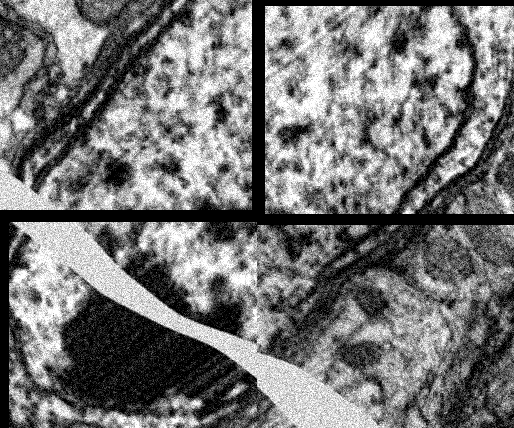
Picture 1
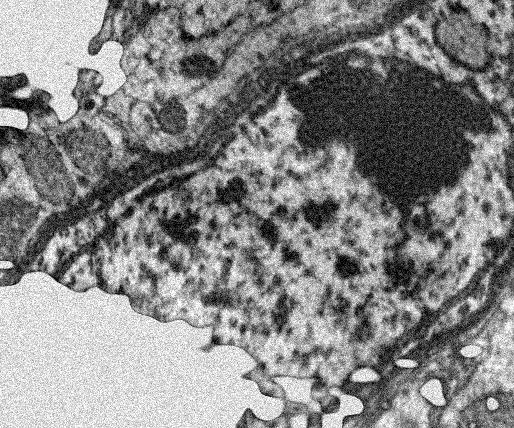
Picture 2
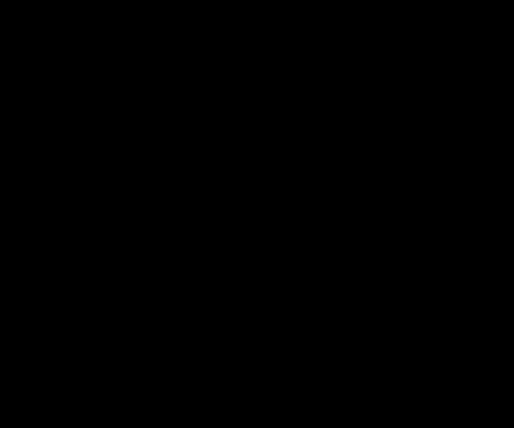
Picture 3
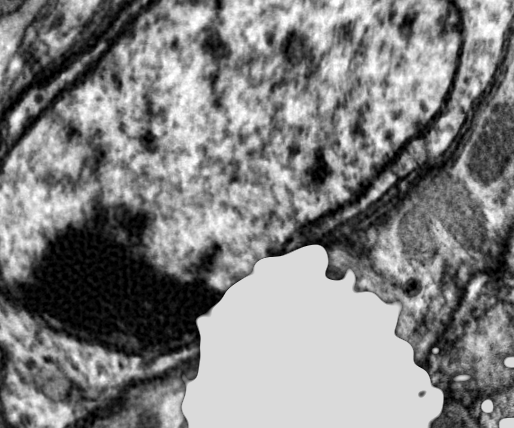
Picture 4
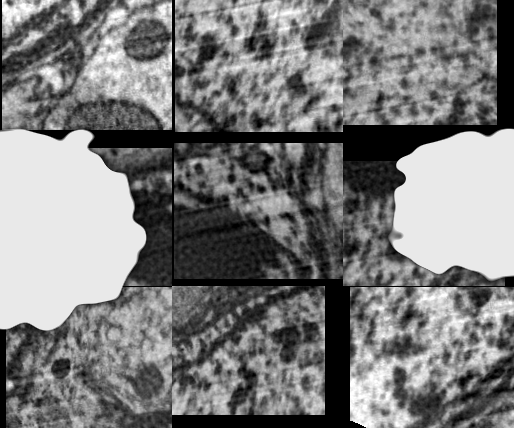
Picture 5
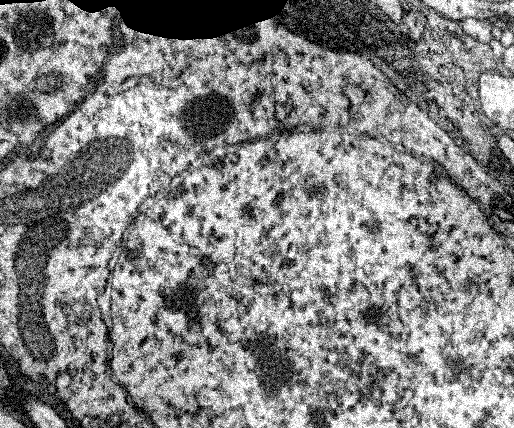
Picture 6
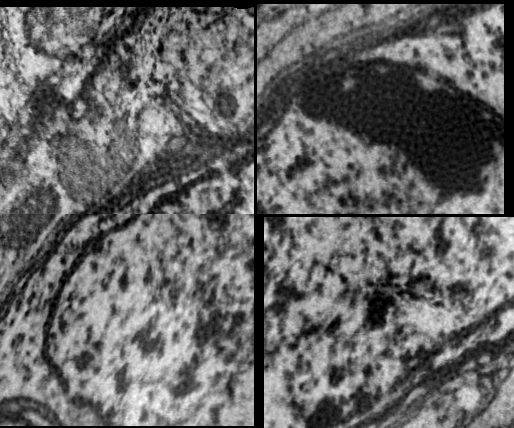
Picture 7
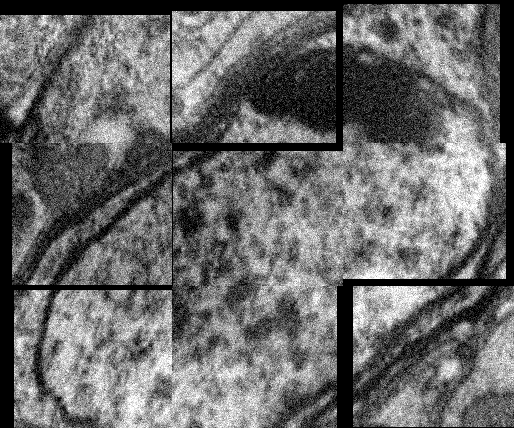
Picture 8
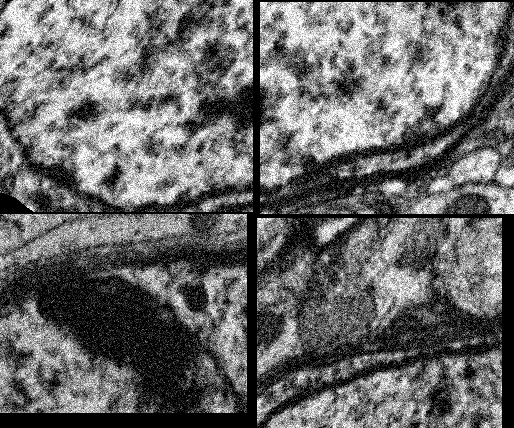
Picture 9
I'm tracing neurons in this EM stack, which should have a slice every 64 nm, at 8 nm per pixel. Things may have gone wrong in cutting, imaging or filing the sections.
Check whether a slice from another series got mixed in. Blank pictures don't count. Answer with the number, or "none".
6

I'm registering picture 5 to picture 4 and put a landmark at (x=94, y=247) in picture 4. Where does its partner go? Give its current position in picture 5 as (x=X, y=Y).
(x=361, y=177)

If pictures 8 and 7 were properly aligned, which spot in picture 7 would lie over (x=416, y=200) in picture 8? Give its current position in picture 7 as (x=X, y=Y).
(x=469, y=236)

